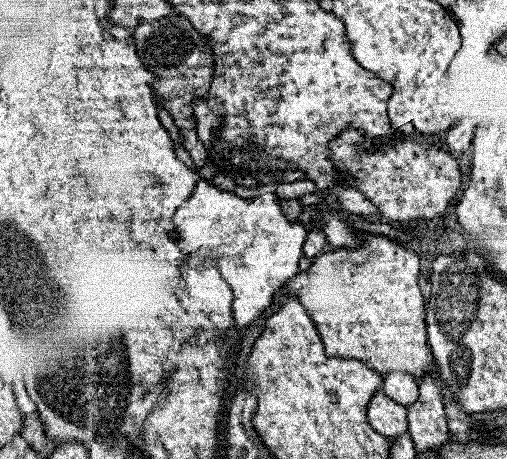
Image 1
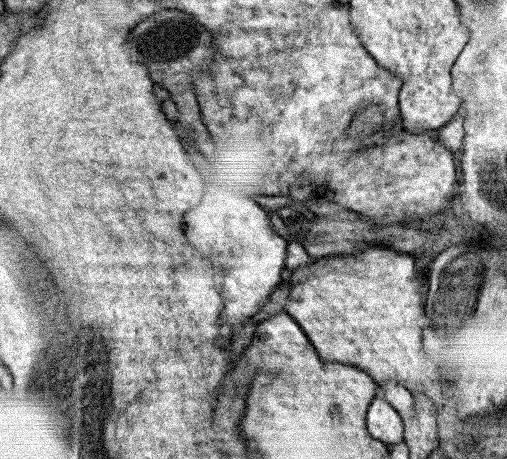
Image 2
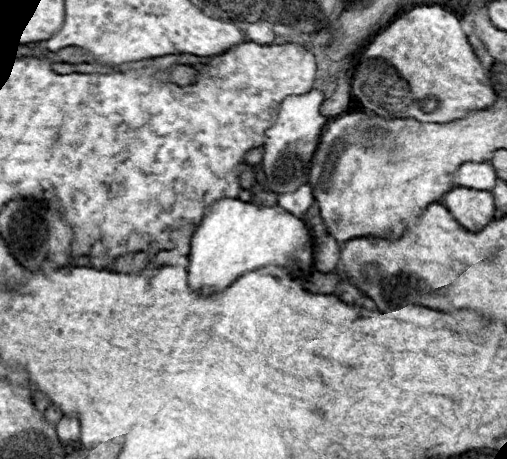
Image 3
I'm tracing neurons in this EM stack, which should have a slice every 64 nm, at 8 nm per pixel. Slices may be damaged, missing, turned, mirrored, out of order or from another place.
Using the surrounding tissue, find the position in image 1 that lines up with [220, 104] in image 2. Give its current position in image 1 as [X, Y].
[211, 109]

